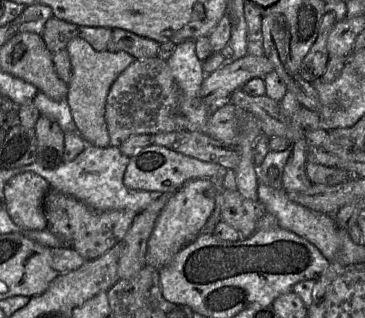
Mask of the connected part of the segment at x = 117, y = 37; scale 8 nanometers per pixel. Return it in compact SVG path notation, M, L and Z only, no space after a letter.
M116 28L112 30L112 38L108 45L109 52L123 51L136 60L149 59L158 55L160 43L136 35L130 31Z

